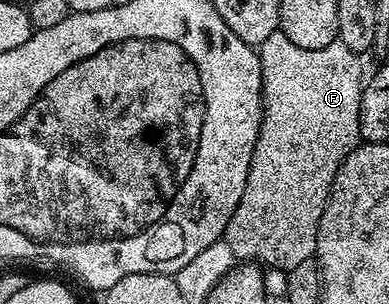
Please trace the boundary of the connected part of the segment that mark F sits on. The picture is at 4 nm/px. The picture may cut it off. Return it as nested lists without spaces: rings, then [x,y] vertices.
[[[280,29],[271,33],[271,37],[267,37],[267,41],[263,41],[259,45],[259,54],[261,57],[261,128],[251,153],[251,165],[247,173],[247,185],[243,189],[243,197],[239,201],[235,213],[231,213],[231,221],[227,221],[223,238],[227,245],[231,245],[234,260],[256,261],[266,268],[288,273],[293,267],[316,256],[319,221],[323,217],[323,209],[329,200],[329,190],[333,187],[339,165],[362,142],[361,93],[363,75],[361,79],[361,63],[357,60],[360,59],[358,52],[347,49],[347,45],[338,41],[331,45],[323,45],[323,49],[299,49],[299,45],[295,45],[295,41],[287,38]]]

